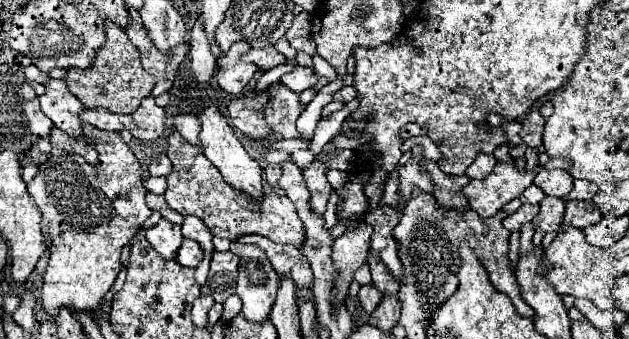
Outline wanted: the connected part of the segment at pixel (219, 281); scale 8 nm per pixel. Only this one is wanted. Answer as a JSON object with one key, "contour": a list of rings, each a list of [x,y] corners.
{"contour":[[[213,252],[209,276],[201,292],[211,294],[215,302],[223,304],[231,294],[235,294],[237,268],[239,268],[239,258],[233,252]]]}

